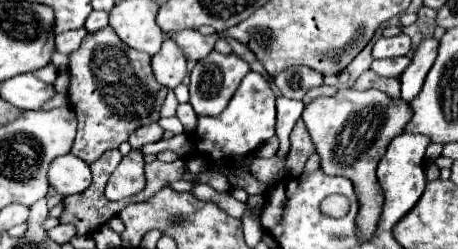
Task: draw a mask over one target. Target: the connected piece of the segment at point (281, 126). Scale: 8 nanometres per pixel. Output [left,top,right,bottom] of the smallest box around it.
[276,96,304,152]

